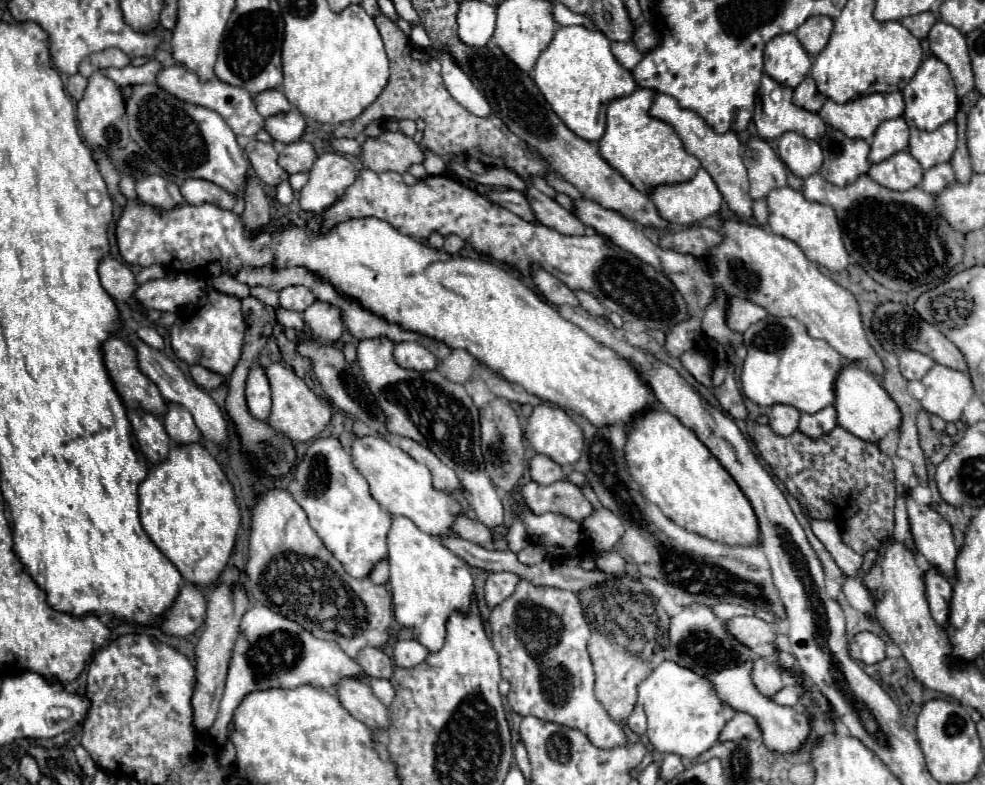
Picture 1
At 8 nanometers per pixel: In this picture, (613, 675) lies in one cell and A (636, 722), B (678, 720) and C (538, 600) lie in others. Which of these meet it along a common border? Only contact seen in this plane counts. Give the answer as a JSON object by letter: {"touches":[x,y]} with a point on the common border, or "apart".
{"A":{"touches":[630,715]},"B":{"touches":[645,679]},"C":{"touches":[593,666]}}

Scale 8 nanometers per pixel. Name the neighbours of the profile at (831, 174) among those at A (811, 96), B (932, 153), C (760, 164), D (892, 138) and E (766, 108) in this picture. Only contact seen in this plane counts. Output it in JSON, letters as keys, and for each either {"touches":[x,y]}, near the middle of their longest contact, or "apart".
{"A":"apart","B":"apart","C":"apart","D":{"touches":[868,154]},"E":{"touches":[824,135]}}

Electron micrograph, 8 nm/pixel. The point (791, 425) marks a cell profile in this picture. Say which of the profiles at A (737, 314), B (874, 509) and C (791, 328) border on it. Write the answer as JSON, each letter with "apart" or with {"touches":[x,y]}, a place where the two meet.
{"A":"apart","B":{"touches":[777,433]},"C":{"touches":[786,404]}}

